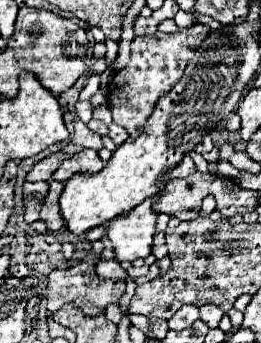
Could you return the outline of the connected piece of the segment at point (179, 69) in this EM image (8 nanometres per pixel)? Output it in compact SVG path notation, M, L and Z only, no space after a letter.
M190 25L186 29L178 29L176 33L154 33L150 37L136 37L132 41L132 57L124 69L120 69L108 91L110 91L110 107L114 115L114 123L122 125L130 139L136 139L144 125L148 115L158 103L158 97L168 93L176 81L180 81L188 61L192 59L192 53L202 45L204 37L208 37L210 27L208 25Z

